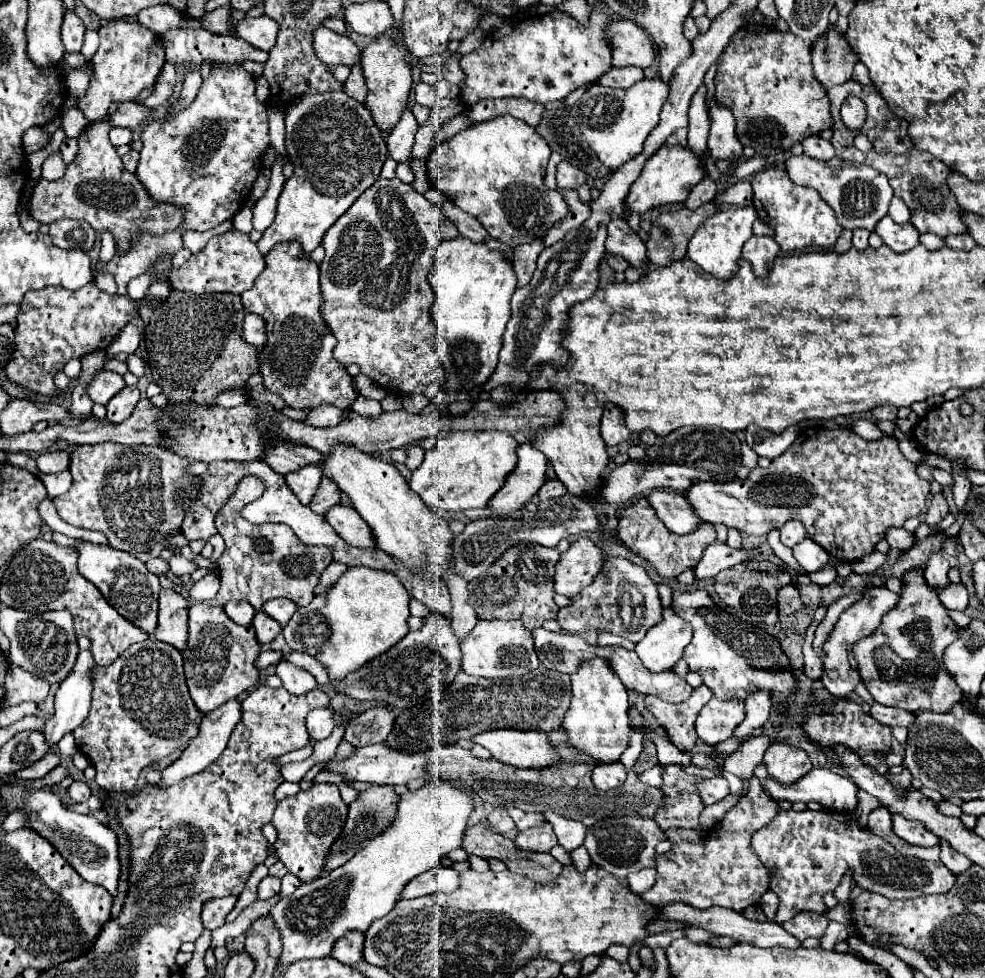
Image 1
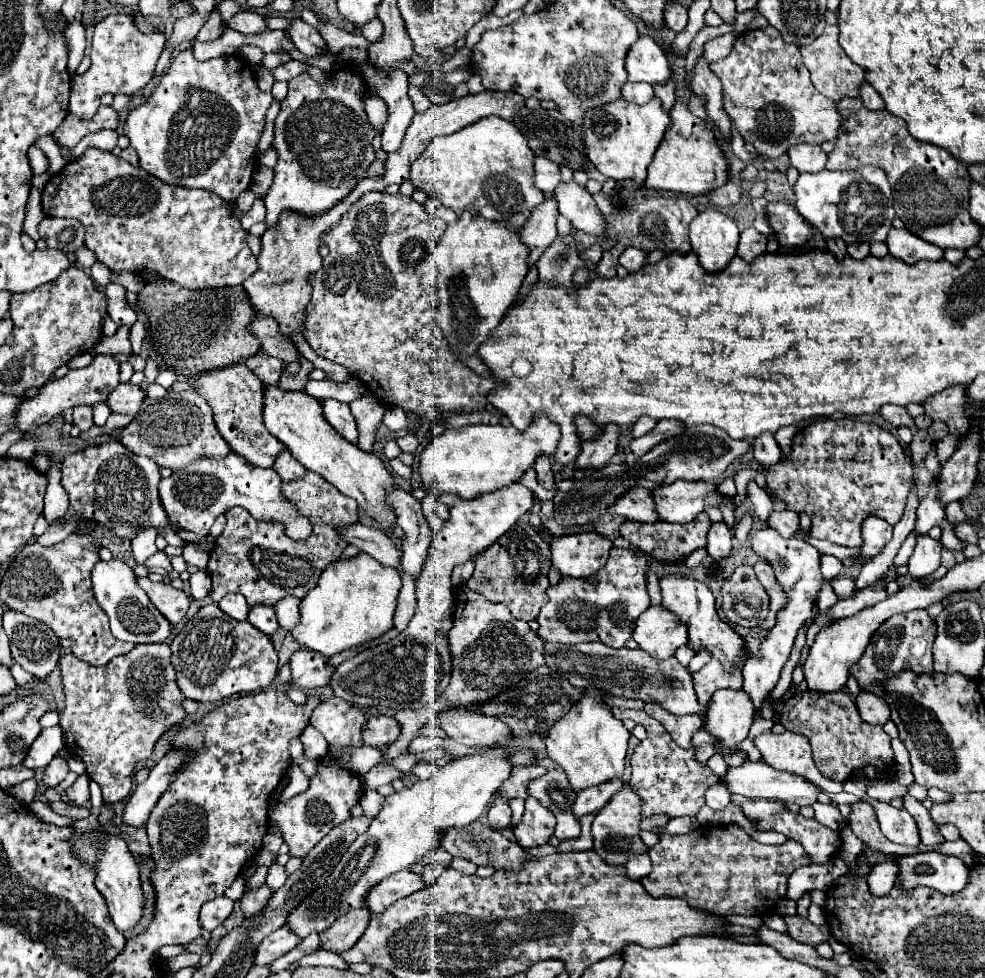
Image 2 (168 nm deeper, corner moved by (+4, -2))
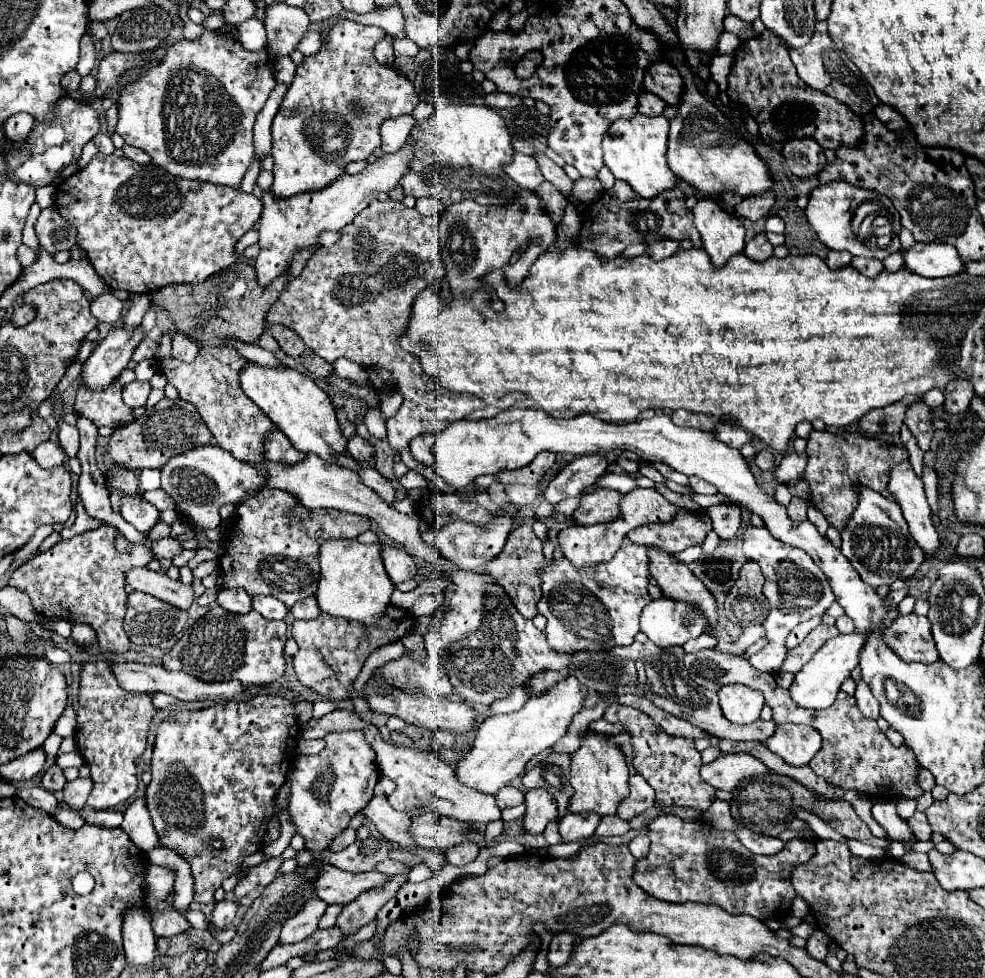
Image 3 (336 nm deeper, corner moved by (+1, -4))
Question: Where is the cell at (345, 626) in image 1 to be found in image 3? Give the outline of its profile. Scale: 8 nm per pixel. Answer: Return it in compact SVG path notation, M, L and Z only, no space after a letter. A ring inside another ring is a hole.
M328 539L320 545L320 579L316 599L324 613L354 619L366 625L376 623L390 605L394 583L382 565L382 543L360 543L358 539Z

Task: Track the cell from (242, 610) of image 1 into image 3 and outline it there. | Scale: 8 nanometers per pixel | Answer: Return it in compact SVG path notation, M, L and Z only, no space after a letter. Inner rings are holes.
M242 587L220 589L218 591L218 605L222 609L226 609L226 611L232 611L232 613L248 613L248 611L252 611L250 595Z

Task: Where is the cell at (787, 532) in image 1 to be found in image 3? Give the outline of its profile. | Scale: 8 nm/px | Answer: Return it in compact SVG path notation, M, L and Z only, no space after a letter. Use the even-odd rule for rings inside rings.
M792 499L790 505L788 505L788 515L790 515L790 519L794 519L794 521L806 521L806 507L808 507L806 501L802 501L802 499Z

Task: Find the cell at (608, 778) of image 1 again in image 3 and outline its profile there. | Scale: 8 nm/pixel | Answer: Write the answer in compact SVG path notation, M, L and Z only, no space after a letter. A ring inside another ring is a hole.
M566 813L562 823L560 823L562 843L572 843L572 841L592 837L598 823L600 823L600 817L596 813L582 813L582 815Z

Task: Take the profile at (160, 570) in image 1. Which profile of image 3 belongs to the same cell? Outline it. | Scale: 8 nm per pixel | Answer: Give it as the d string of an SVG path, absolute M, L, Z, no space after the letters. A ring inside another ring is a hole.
M130 493L122 495L120 499L120 515L140 533L148 533L156 525L160 511L152 503L148 503L142 493Z

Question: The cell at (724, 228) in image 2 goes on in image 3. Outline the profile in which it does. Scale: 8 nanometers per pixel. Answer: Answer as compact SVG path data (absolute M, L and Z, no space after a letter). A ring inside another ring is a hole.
M710 197L700 199L694 213L694 225L702 235L704 251L712 257L714 265L724 265L732 255L744 249L746 229L742 221L730 213L726 213L716 201Z

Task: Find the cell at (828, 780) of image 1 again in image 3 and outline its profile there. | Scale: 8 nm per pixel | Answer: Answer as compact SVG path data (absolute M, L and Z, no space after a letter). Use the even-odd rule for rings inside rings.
M734 753L734 755L720 755L716 761L702 765L700 777L716 789L734 791L744 779L768 775L770 771L762 761L748 753Z

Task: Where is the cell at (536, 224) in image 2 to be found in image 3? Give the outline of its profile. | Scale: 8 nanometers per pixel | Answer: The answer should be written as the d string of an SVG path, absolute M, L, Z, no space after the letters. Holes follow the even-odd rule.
M548 181L544 185L540 185L540 189L536 189L536 193L542 199L544 207L548 209L548 215L554 219L554 223L560 223L564 209L568 205L568 199L564 197L564 193L558 193L554 185L548 185Z

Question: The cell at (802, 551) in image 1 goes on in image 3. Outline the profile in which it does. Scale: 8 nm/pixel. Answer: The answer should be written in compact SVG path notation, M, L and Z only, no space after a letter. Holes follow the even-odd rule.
M748 527L744 531L744 555L762 567L762 573L766 579L762 593L768 599L768 603L772 605L770 613L764 621L766 637L770 643L762 651L754 653L750 657L750 661L756 669L774 675L774 673L778 673L780 665L786 659L784 643L786 643L788 633L798 623L808 621L810 617L816 617L816 615L824 615L826 609L834 603L834 593L832 593L822 569L812 561L812 557L808 557L808 553L794 549L790 545L784 545L778 539L772 539L768 529L764 529L764 527Z

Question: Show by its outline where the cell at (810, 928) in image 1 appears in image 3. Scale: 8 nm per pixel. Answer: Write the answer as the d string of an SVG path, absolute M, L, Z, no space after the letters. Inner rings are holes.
M820 929L808 939L808 945L806 945L806 951L818 959L818 961L824 961L826 955L828 955L828 935L822 933Z

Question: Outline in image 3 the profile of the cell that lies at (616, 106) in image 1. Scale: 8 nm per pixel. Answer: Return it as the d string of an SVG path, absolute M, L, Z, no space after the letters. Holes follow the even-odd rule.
M636 115L632 119L618 119L612 123L604 135L604 163L614 173L616 179L626 181L640 197L658 197L660 193L674 189L678 177L668 169L666 161L666 141L668 141L668 119Z

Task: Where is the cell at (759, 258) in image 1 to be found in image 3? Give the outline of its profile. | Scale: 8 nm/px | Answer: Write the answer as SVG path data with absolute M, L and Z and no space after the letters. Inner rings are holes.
M764 233L756 235L754 239L750 239L746 243L746 247L744 247L744 255L748 255L754 261L764 261L764 259L772 257L772 251L774 251L774 245L766 239Z

